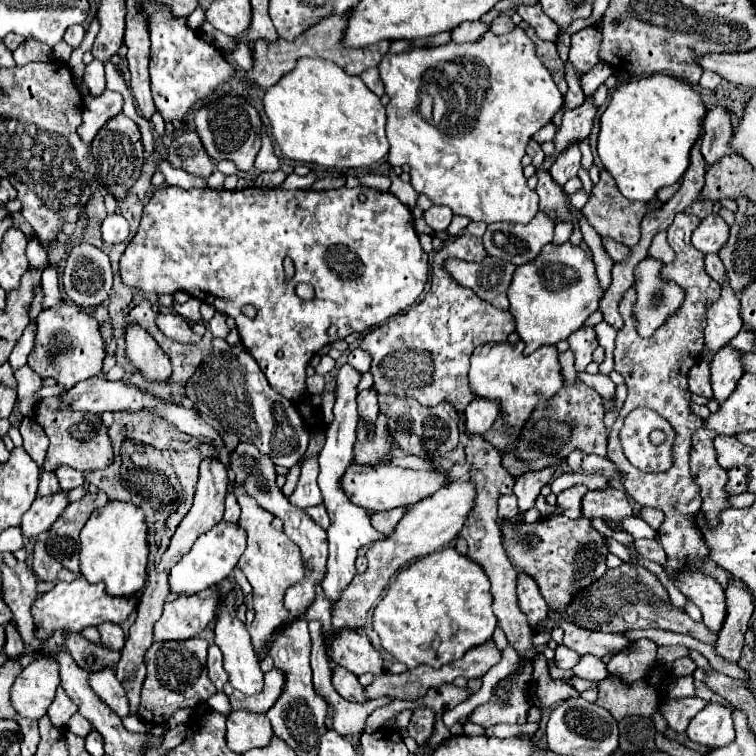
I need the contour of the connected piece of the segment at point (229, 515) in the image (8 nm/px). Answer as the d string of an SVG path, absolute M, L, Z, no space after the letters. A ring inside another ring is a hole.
M230 493L226 495L226 511L224 511L224 521L230 521L230 523L236 523L240 517L240 507L236 503L236 497Z

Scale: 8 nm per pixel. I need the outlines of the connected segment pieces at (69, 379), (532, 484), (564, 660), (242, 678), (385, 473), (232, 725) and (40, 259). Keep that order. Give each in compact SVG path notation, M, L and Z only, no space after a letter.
M68 303L42 311L38 315L36 345L28 355L28 367L42 379L56 379L64 389L72 389L78 381L102 375L102 359L106 357L106 349L98 329L100 325L92 315Z
M548 467L542 471L534 471L534 473L526 473L520 479L516 479L514 483L514 495L518 499L518 515L514 521L522 521L522 515L534 507L536 497L540 495L540 489L550 481L552 473L556 467Z
M560 645L556 649L556 665L562 667L562 669L572 669L576 663L580 661L580 655L576 655L576 651Z
M232 595L226 599L226 603L222 605L222 609L218 611L218 623L214 627L214 643L220 647L222 655L224 655L224 669L228 673L228 681L234 689L242 691L244 695L256 695L262 689L262 671L258 667L258 659L256 659L256 651L250 643L250 633L246 629L244 623L238 621L236 611L234 611L234 599Z
M380 465L380 467L348 467L348 475L344 475L344 491L348 491L348 499L352 503L364 507L366 511L384 511L394 507L408 507L414 505L430 495L434 495L438 489L446 487L450 481L444 473L438 471L414 471L404 469L396 465Z
M234 711L228 715L226 745L230 751L244 755L254 747L266 747L274 731L266 715L252 715L248 711Z
M36 239L28 241L28 259L30 259L30 267L48 267L48 257L46 251L40 247L40 243Z

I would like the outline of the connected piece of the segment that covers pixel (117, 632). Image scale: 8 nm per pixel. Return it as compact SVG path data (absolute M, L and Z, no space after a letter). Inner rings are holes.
M102 623L98 627L100 635L102 635L102 643L114 651L120 651L124 647L124 631L120 625L114 623Z

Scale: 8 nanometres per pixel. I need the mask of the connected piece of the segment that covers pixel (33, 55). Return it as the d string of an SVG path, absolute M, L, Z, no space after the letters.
M28 39L28 41L24 41L14 51L14 59L16 59L16 65L22 67L24 63L30 63L30 61L48 61L48 59L54 59L54 55L52 55L52 47L46 45L44 41Z

